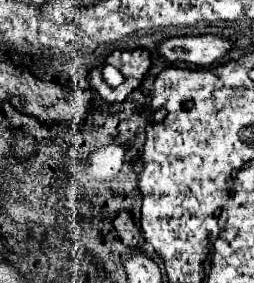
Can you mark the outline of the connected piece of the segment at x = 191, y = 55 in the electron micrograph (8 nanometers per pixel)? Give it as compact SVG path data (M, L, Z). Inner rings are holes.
M200 35L200 37L170 37L164 39L156 53L174 63L174 61L186 61L198 67L206 67L220 59L230 49L230 43L216 37L216 35Z

